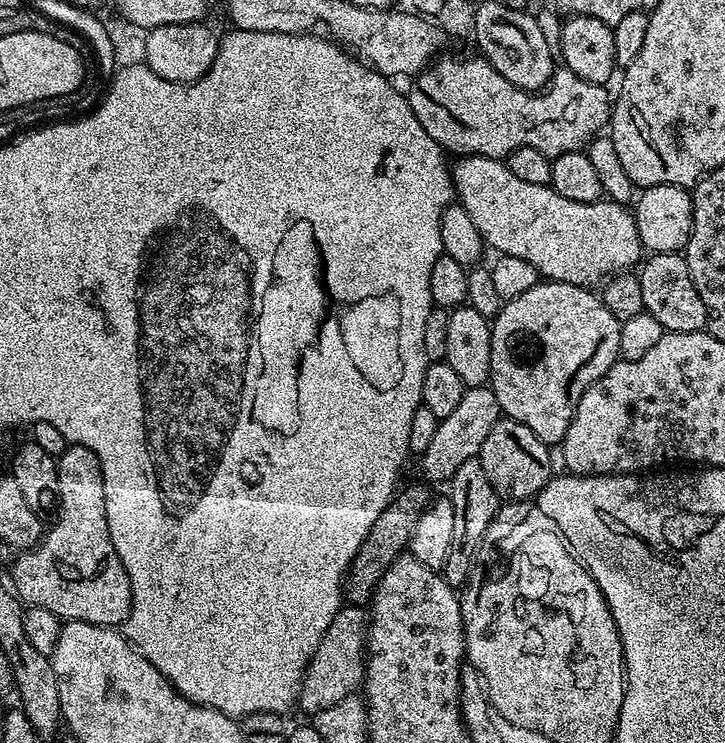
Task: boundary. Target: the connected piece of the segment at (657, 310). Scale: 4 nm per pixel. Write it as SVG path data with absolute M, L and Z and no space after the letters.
M680 252L651 253L639 265L638 279L642 286L644 311L658 318L665 332L702 332L707 329L706 306L702 306L702 298L698 290L694 290L694 278L690 278L688 263Z

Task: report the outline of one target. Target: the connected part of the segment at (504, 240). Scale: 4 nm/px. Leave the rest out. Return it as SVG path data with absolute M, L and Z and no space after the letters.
M485 156L459 157L451 165L451 170L458 202L466 214L470 214L474 226L478 226L478 234L482 234L485 245L491 251L493 248L493 253L530 262L530 266L534 266L534 270L538 270L545 281L561 280L564 284L596 286L617 274L635 269L641 263L642 245L636 217L623 204L616 204L607 198L598 199L593 204L570 202L570 198L562 198L562 194L558 194L551 186L534 186L510 174L504 160Z

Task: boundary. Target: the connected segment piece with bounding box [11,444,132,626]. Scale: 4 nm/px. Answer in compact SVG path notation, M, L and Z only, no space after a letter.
M69 444L68 449L58 457L56 473L58 474L58 490L60 491L58 515L55 517L55 519L57 518L56 525L53 528L51 525L45 531L43 540L35 548L21 551L17 555L20 557L17 558L16 565L12 568L13 585L11 584L11 587L25 605L50 610L50 614L60 617L61 621L77 620L78 622L90 622L91 624L103 624L105 626L123 625L124 619L128 617L132 609L132 591L130 590L130 578L126 574L126 566L122 566L122 562L110 542L110 530L106 526L106 490L102 486L102 466L98 462L94 450L90 450L81 444Z

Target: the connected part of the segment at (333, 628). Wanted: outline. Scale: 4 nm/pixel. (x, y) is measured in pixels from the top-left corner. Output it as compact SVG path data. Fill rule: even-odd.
M340 607L338 614L334 614L334 622L330 622L328 633L324 635L322 642L318 642L318 650L314 650L308 669L304 671L298 708L309 714L330 710L330 706L338 706L342 698L353 695L363 685L369 631L370 616L363 607Z

